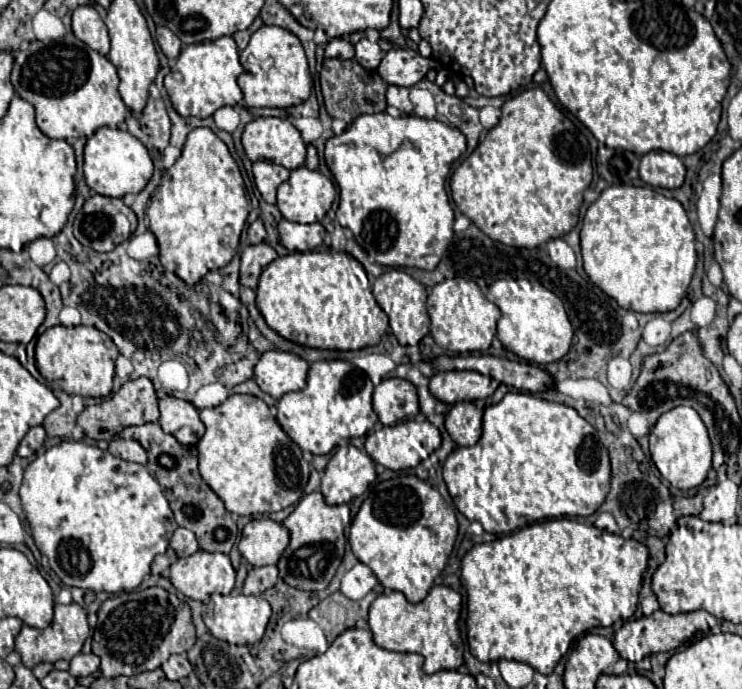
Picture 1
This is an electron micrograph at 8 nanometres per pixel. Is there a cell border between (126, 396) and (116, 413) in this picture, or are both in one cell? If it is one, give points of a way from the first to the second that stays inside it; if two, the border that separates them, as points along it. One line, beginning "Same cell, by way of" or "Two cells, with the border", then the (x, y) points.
Same cell, by way of (120, 409)

